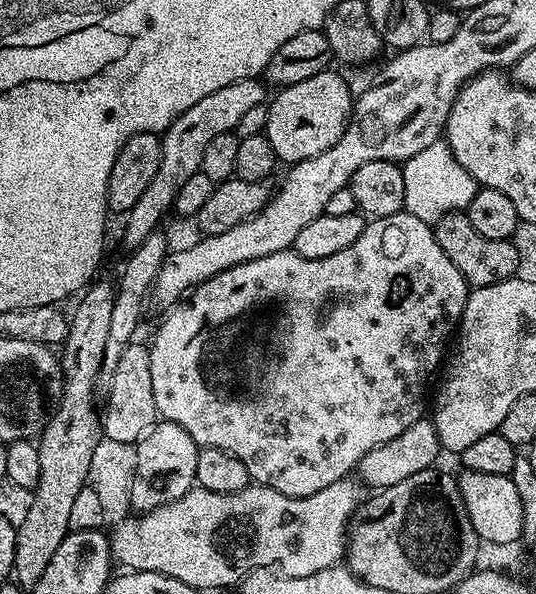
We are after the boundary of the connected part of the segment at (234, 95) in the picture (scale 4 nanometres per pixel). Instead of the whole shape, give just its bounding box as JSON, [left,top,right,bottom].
[124,79,266,249]

